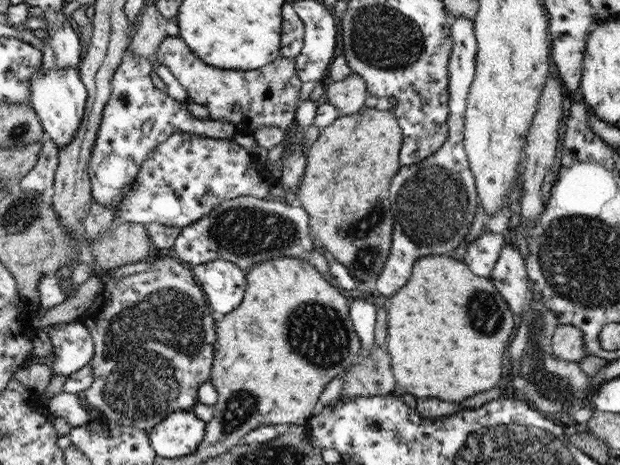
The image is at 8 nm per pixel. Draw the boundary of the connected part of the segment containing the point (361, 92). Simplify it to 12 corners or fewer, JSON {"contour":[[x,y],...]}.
{"contour":[[351,72],[328,83],[326,97],[342,115],[360,112],[369,97],[362,76]]}

